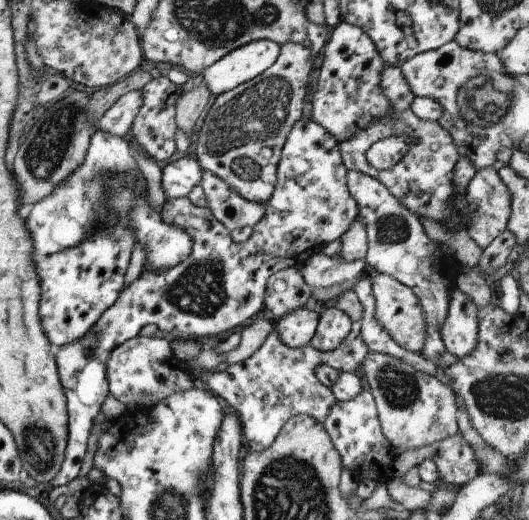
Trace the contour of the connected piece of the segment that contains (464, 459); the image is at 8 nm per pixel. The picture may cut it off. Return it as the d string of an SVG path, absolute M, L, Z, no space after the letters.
M460 433L440 442L433 457L439 473L439 483L460 488L475 480L480 466L475 452Z

